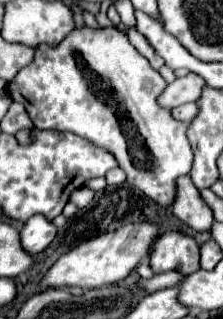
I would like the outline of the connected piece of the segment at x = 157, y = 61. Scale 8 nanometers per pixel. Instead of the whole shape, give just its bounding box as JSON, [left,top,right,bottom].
[127,28,163,70]

